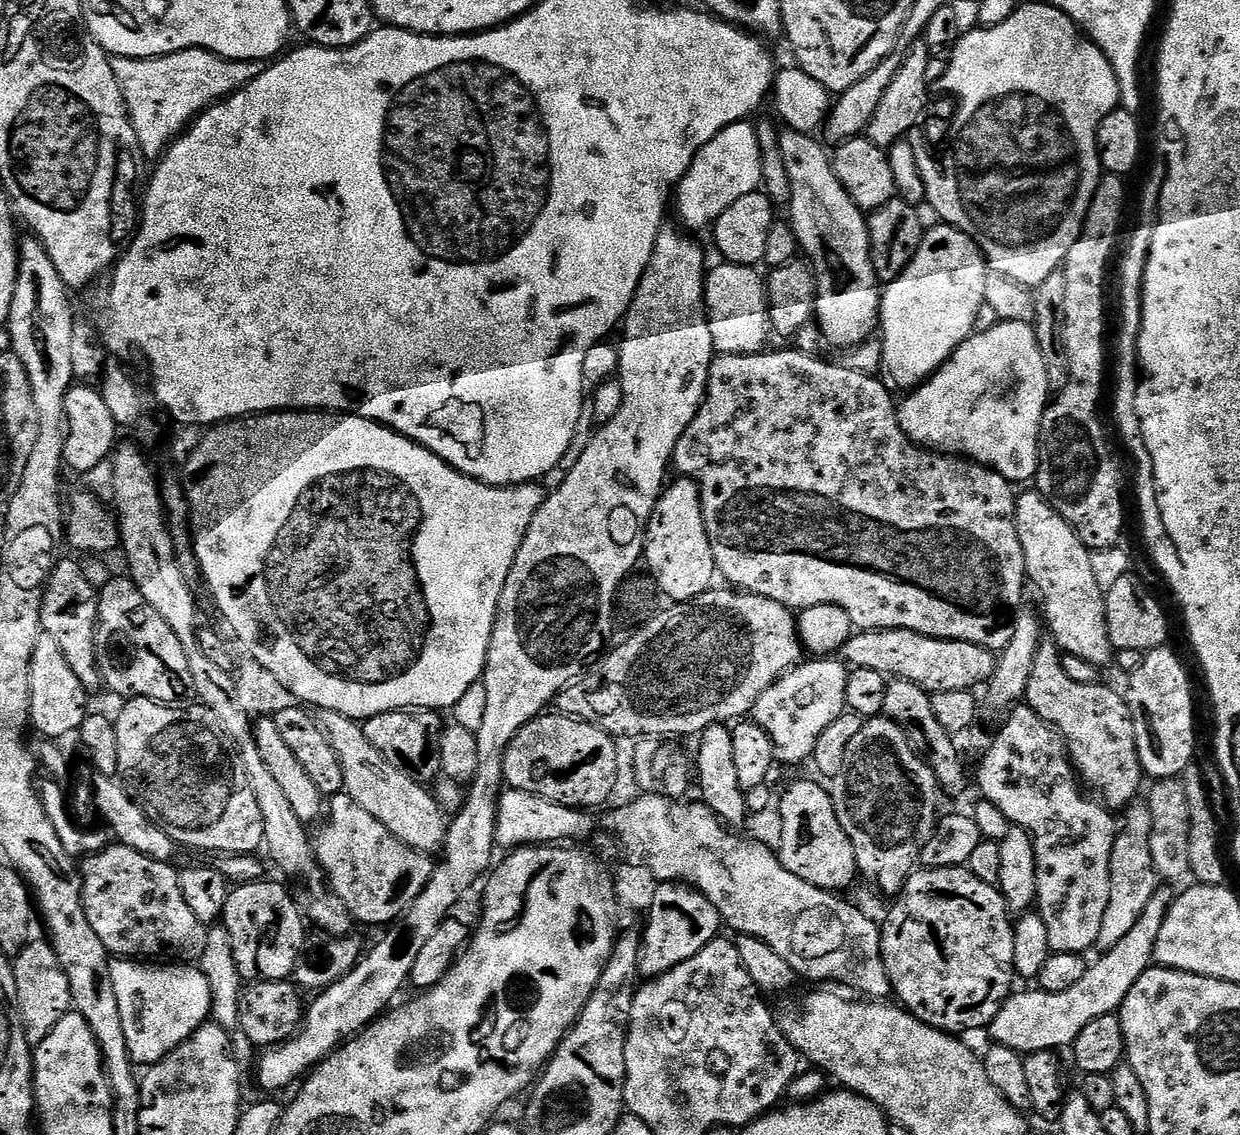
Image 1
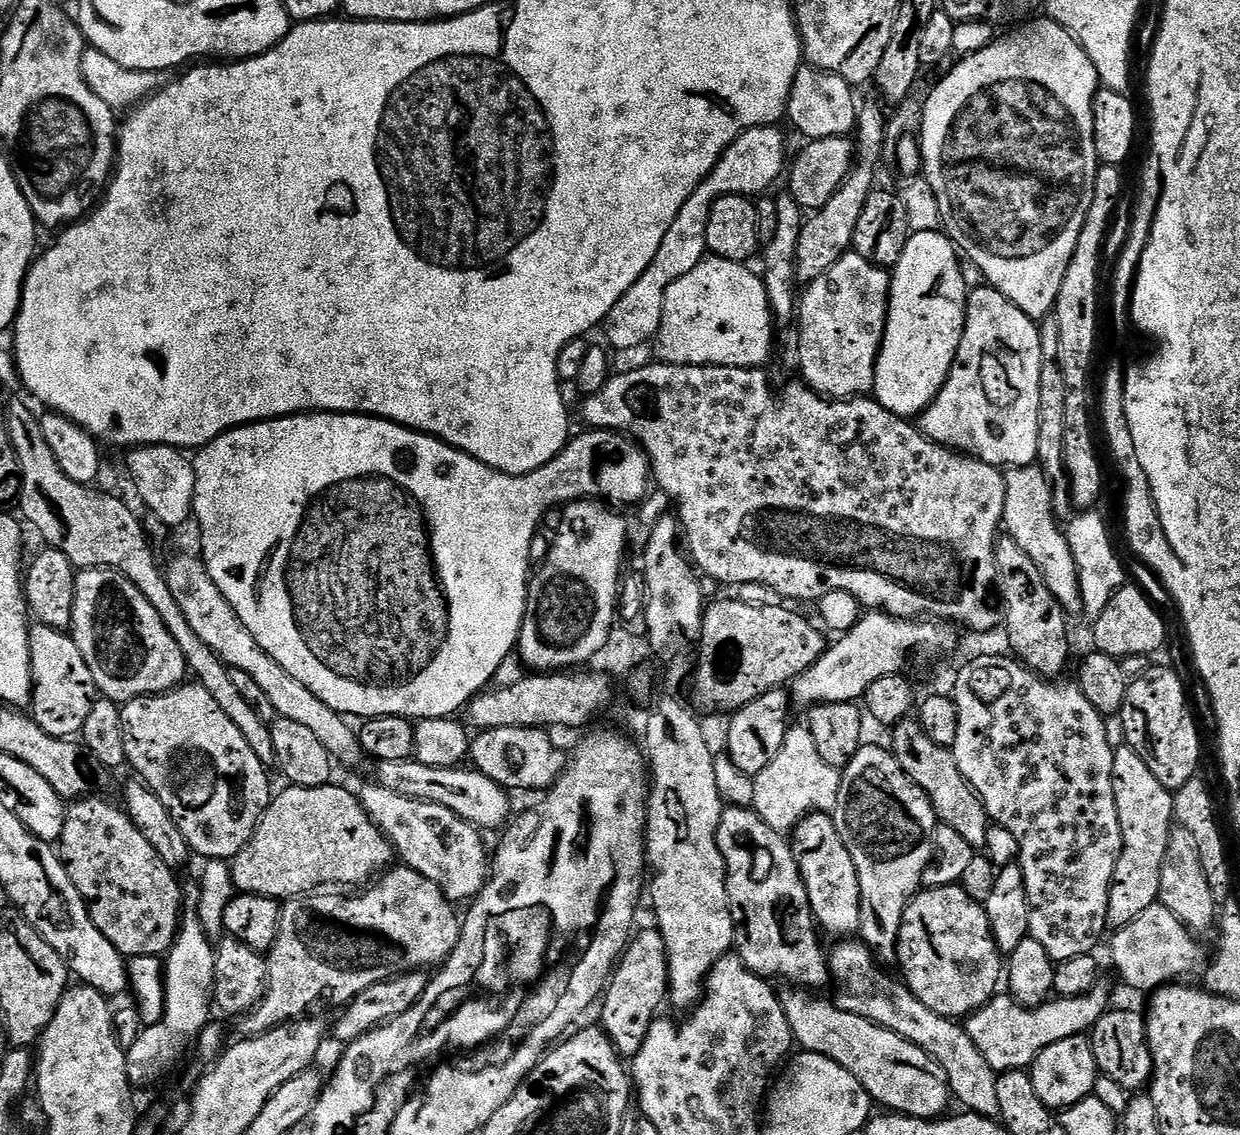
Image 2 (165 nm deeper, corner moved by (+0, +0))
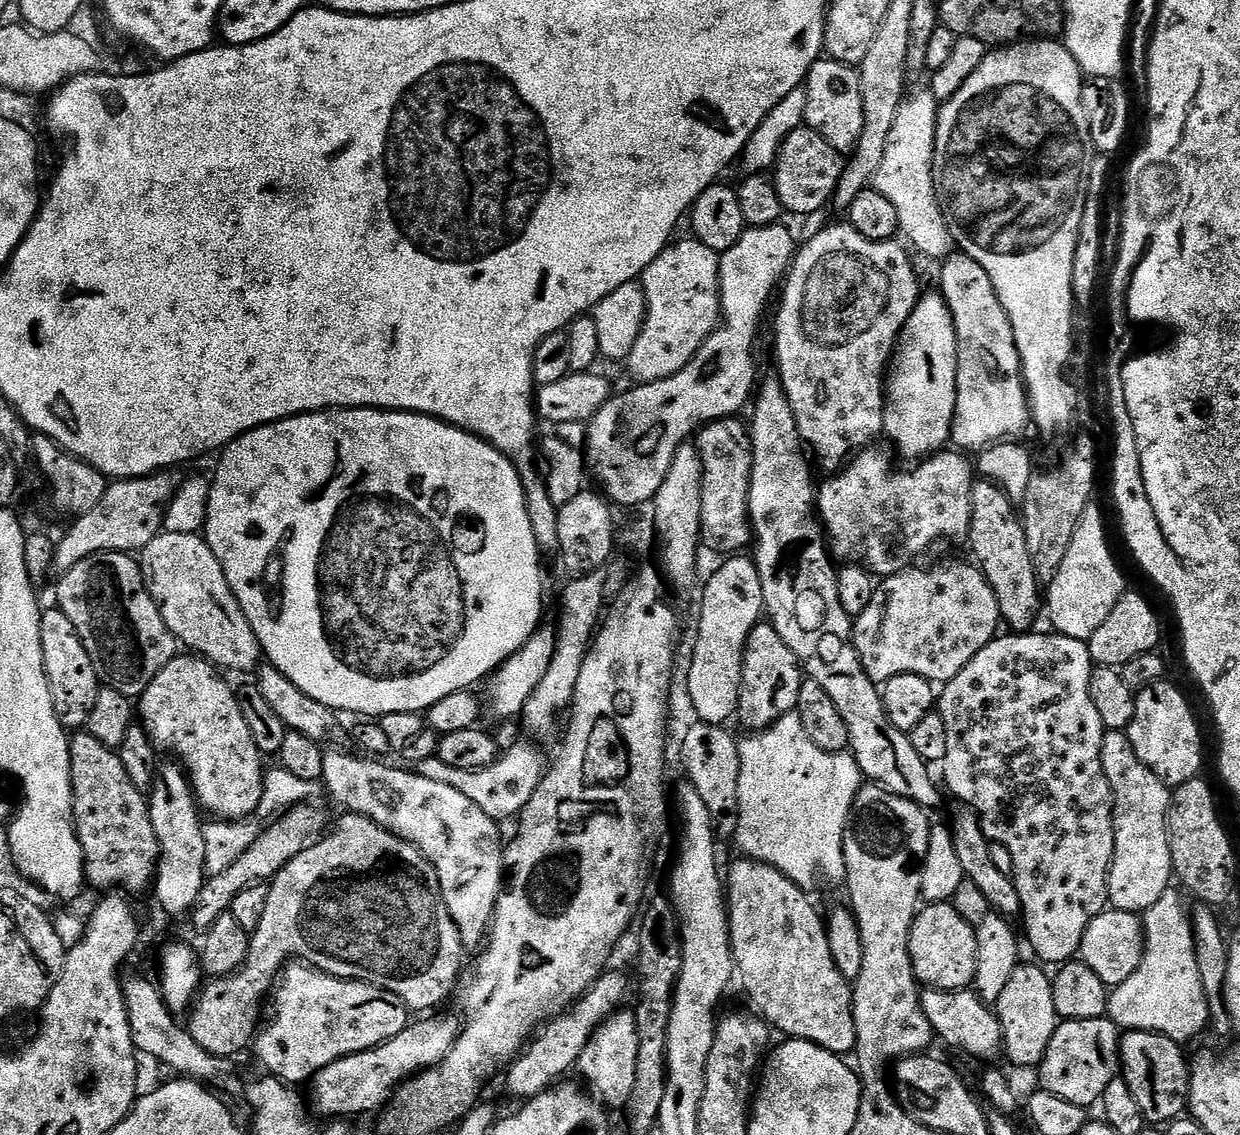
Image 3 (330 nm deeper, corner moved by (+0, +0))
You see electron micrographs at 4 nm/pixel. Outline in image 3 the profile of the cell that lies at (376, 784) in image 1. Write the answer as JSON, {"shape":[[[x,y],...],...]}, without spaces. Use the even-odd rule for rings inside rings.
{"shape":[[[162,532],[138,558],[147,592],[154,598],[167,628],[195,655],[221,670],[255,673],[262,664],[260,643],[234,594],[226,574],[200,534]]]}

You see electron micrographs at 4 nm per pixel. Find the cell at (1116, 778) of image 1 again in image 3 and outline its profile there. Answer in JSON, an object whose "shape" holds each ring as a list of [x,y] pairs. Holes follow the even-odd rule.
{"shape":[[[980,478],[972,485],[972,517],[966,544],[972,547],[971,559],[975,567],[979,568],[986,582],[990,582],[994,598],[998,598],[1001,621],[1007,627],[1009,624],[1013,633],[1027,633],[1035,625],[1032,623],[1036,615],[1042,612],[1042,585],[1036,577],[1034,562],[1030,562],[1024,521],[1012,499],[991,480]]]}

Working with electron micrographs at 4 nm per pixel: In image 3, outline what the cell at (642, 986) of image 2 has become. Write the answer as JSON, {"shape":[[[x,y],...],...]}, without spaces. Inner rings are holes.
{"shape":[[[624,1010],[613,1011],[612,1015],[609,1016],[608,1019],[596,1029],[596,1032],[593,1034],[593,1036],[591,1036],[586,1042],[586,1046],[581,1050],[580,1059],[578,1061],[578,1073],[580,1072],[581,1076],[579,1079],[586,1085],[587,1091],[591,1092],[601,1104],[612,1110],[615,1110],[615,1108],[623,1109],[625,1105],[627,1105],[630,1094],[634,1092],[634,1074],[638,1074],[638,1030],[636,1029],[636,1013],[632,1010],[628,1010],[628,1012],[620,1011]]]}

